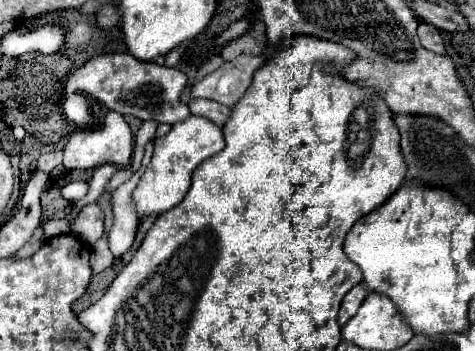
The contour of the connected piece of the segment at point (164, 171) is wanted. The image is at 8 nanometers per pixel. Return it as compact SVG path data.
M188 116L188 118L174 124L166 136L154 140L154 156L146 172L142 174L138 186L132 192L132 206L140 214L138 220L144 220L148 216L160 216L178 206L190 188L192 170L198 168L204 160L208 160L208 156L214 156L224 150L224 138L220 126L212 124L202 116Z

